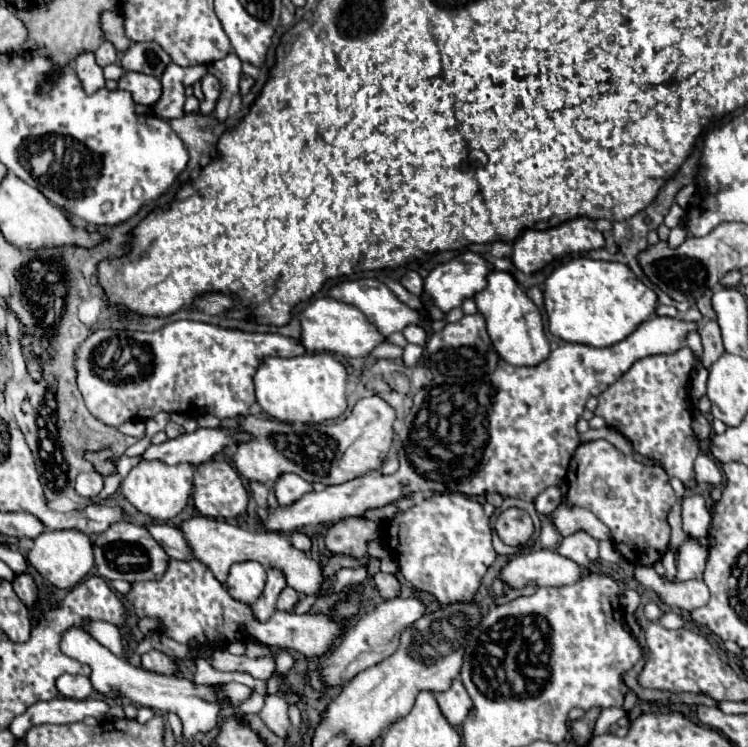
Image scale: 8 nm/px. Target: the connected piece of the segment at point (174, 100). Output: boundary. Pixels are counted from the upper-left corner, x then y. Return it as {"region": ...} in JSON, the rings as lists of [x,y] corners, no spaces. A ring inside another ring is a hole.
{"region":[[[170,64],[162,74],[162,98],[154,104],[154,114],[162,120],[174,120],[184,116],[184,88],[192,86],[206,74],[206,66],[188,66],[182,68],[178,64]]]}

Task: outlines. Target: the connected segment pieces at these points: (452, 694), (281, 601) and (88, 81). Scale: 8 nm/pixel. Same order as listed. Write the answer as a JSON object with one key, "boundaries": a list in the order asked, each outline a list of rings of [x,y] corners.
{"boundaries":[[[[456,678],[454,684],[446,692],[438,692],[436,700],[440,704],[442,714],[446,716],[446,720],[452,726],[460,726],[464,722],[468,710],[472,708],[472,700],[470,700],[464,684],[460,682],[460,678]]],[[[284,588],[282,594],[278,596],[276,608],[278,608],[278,610],[284,610],[284,612],[292,612],[298,600],[300,600],[300,596],[298,596],[296,590],[292,590],[292,588]]],[[[86,52],[86,54],[78,56],[76,62],[74,62],[74,70],[76,70],[86,94],[94,94],[96,90],[104,88],[102,68],[96,64],[92,52]]]]}

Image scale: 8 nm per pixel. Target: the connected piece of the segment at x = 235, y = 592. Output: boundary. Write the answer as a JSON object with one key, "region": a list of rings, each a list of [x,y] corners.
{"region":[[[240,562],[230,568],[226,588],[234,600],[254,604],[266,584],[266,570],[258,562]]]}

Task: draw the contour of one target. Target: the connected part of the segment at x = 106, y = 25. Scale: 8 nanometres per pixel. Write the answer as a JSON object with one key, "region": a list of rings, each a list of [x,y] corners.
{"region":[[[102,12],[100,16],[100,24],[102,24],[102,32],[104,32],[104,40],[112,42],[114,48],[118,52],[126,52],[130,46],[130,40],[124,34],[124,26],[122,26],[122,16],[118,12]]]}

